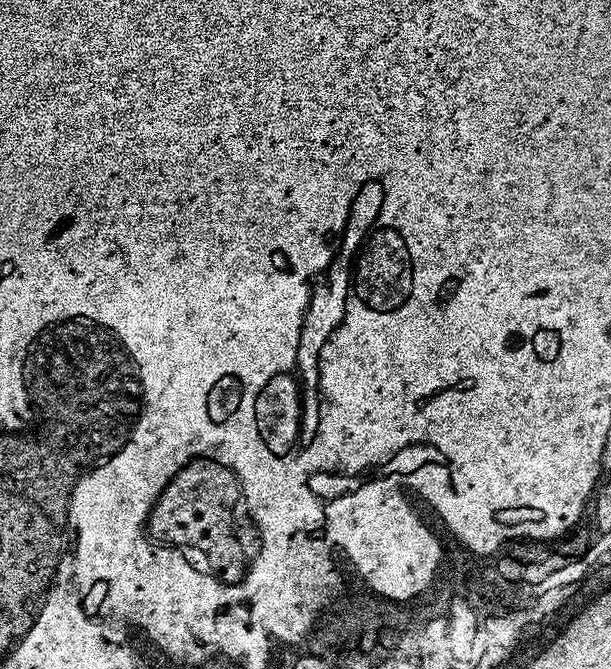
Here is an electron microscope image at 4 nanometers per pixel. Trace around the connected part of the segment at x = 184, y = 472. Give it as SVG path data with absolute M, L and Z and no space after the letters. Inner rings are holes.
M197 458L180 468L172 479L159 489L155 497L150 520L256 520L252 504L243 485L226 466L213 460Z

